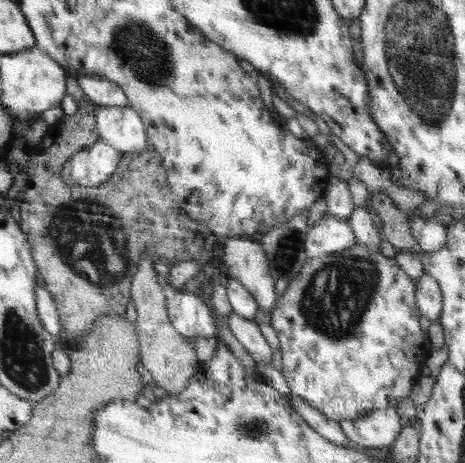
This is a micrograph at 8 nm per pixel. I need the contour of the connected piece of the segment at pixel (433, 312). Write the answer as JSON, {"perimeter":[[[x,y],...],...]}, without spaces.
{"perimeter":[[[424,274],[416,278],[416,297],[421,314],[431,323],[439,320],[443,310],[443,293],[436,277]]]}

